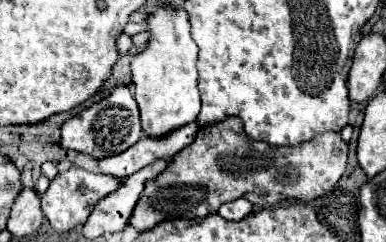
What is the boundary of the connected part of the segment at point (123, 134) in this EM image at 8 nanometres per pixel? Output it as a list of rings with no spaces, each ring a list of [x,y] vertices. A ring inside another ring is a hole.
[[[119,85],[107,99],[99,101],[97,105],[85,109],[83,113],[71,117],[61,127],[61,141],[59,145],[63,149],[87,153],[95,159],[119,155],[125,149],[129,149],[133,143],[141,139],[141,121],[139,121],[139,109],[137,103],[129,91],[129,87]],[[135,135],[135,137],[131,137]]]

